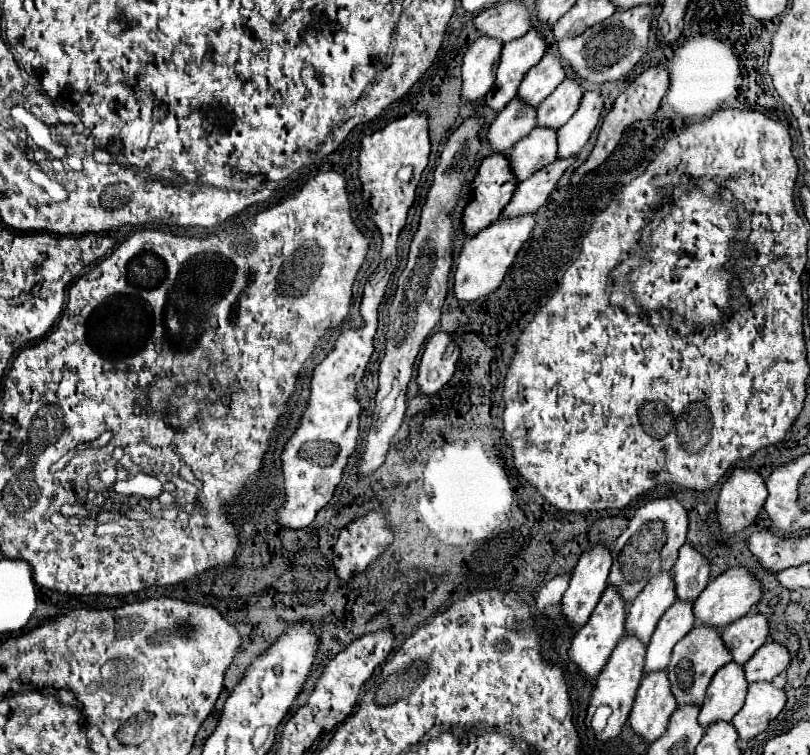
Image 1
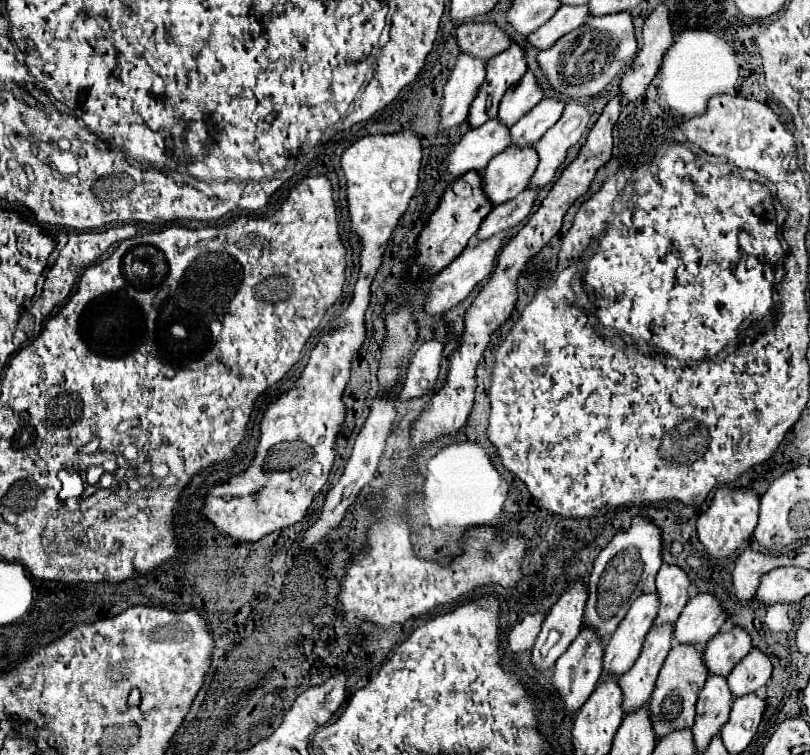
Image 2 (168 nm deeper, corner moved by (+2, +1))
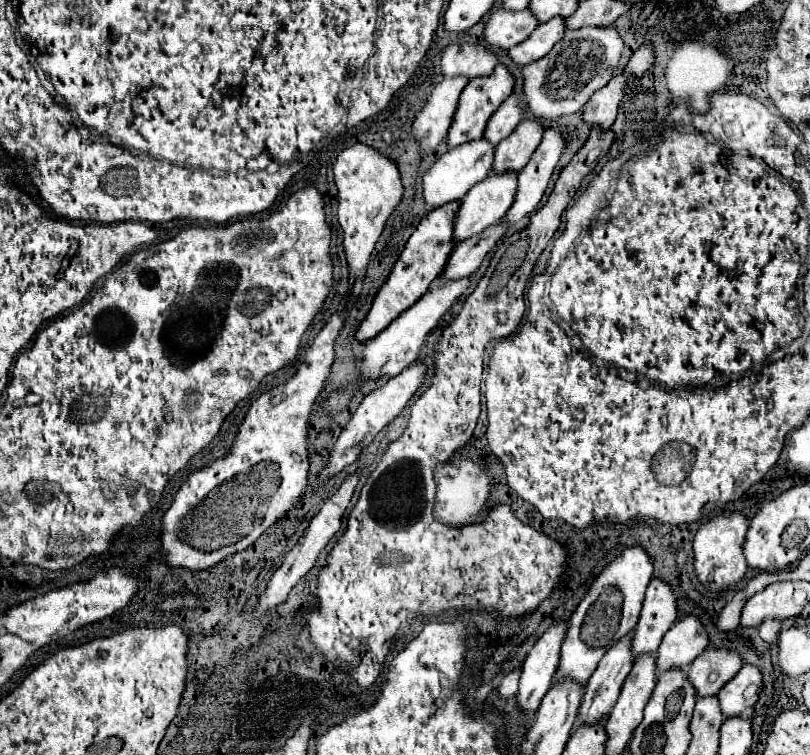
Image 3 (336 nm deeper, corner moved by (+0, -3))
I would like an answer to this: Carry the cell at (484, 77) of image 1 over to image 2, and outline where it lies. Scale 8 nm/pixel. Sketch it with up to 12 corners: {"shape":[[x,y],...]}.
{"shape":[[458,56],[444,86],[440,128],[466,120],[486,62]]}

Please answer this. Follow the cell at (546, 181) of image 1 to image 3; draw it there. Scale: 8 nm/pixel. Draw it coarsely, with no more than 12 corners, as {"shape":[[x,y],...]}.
{"shape":[[492,226],[454,246],[438,282],[468,278],[504,236]]}

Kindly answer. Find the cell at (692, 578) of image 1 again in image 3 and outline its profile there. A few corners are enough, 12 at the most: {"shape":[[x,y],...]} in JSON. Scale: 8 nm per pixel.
{"shape":[[648,584],[634,638],[634,660],[654,654],[676,620],[668,584]]}

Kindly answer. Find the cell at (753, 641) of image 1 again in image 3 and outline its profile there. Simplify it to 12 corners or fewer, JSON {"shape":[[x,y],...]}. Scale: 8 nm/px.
{"shape":[[704,650],[686,670],[696,698],[716,696],[742,668],[728,650]]}

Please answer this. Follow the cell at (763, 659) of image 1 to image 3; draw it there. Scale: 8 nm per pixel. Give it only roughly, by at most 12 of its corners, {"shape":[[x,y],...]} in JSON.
{"shape":[[752,664],[716,694],[722,716],[758,702],[762,672]]}

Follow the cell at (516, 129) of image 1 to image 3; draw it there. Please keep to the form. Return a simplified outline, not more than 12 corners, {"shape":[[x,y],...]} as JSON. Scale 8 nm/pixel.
{"shape":[[484,138],[442,154],[422,176],[430,210],[462,200],[490,174]]}

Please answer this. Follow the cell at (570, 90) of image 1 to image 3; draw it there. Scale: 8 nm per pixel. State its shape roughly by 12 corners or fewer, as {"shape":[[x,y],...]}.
{"shape":[[522,120],[494,148],[494,174],[520,172],[540,144],[538,120]]}

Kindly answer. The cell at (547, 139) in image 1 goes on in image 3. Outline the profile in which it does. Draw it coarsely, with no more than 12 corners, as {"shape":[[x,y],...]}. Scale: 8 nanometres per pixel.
{"shape":[[490,174],[462,198],[454,242],[496,224],[514,202],[516,174]]}

